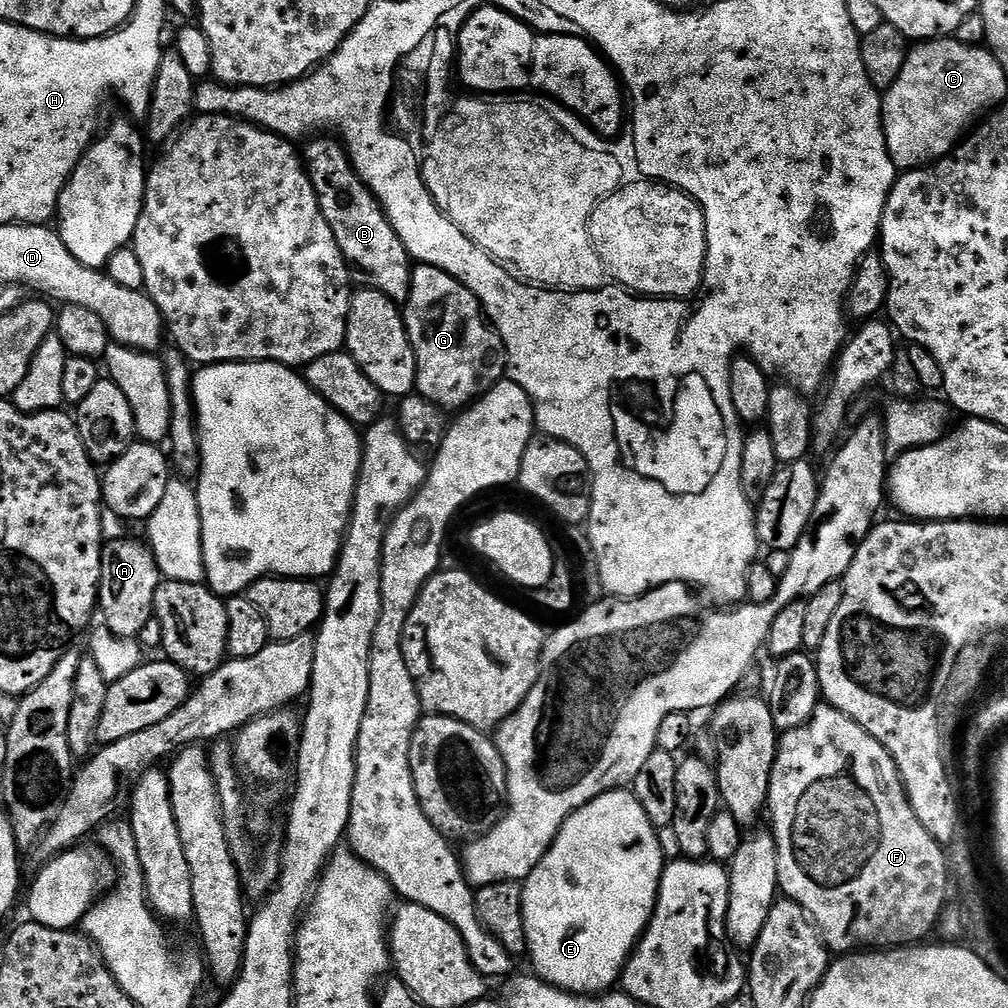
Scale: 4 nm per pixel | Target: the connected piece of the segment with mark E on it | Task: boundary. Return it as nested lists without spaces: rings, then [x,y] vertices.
[[[617,790],[615,792],[604,792],[598,798],[594,798],[586,806],[582,806],[569,816],[568,821],[561,826],[557,832],[554,842],[549,846],[548,853],[534,866],[534,870],[523,881],[522,887],[522,914],[526,922],[526,938],[528,939],[528,956],[534,967],[535,975],[539,976],[555,988],[561,988],[563,992],[579,992],[581,994],[603,994],[613,987],[612,984],[621,979],[624,965],[627,964],[632,951],[639,944],[641,936],[648,928],[652,920],[652,911],[656,908],[656,895],[660,889],[660,875],[664,872],[666,857],[660,849],[658,830],[650,822],[646,810],[642,810],[642,802],[630,790]]]

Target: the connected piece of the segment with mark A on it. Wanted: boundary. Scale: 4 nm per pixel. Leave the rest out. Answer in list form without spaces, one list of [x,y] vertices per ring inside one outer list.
[[[112,540],[100,549],[100,598],[99,615],[104,615],[103,627],[121,638],[139,637],[142,626],[154,619],[152,603],[162,575],[156,564],[155,555],[147,543],[136,540]]]

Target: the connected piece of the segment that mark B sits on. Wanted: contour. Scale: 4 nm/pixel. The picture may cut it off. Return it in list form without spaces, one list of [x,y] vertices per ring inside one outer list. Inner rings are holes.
[[[324,138],[309,139],[304,152],[302,148],[304,171],[314,186],[318,206],[326,222],[330,222],[330,230],[334,230],[334,238],[342,250],[344,261],[349,269],[355,270],[355,279],[357,276],[363,287],[378,290],[397,306],[403,305],[410,294],[414,261],[402,238],[398,238],[394,226],[390,226],[378,198],[362,182],[343,143],[336,138],[320,139]]]

